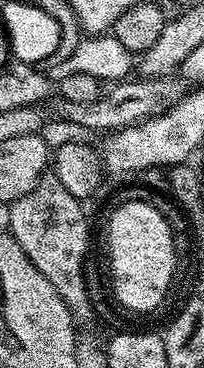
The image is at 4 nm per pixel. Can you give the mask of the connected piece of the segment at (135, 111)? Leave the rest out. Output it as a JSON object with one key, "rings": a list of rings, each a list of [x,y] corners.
{"rings":[[[136,77],[113,84],[105,94],[97,97],[92,103],[75,103],[72,99],[52,93],[42,105],[51,118],[88,127],[92,133],[98,133],[98,131],[110,133],[115,129],[123,129],[126,126],[135,125],[136,122],[142,122],[146,118],[162,114],[186,96],[187,92],[188,87],[180,77],[161,77],[150,80]]]}

